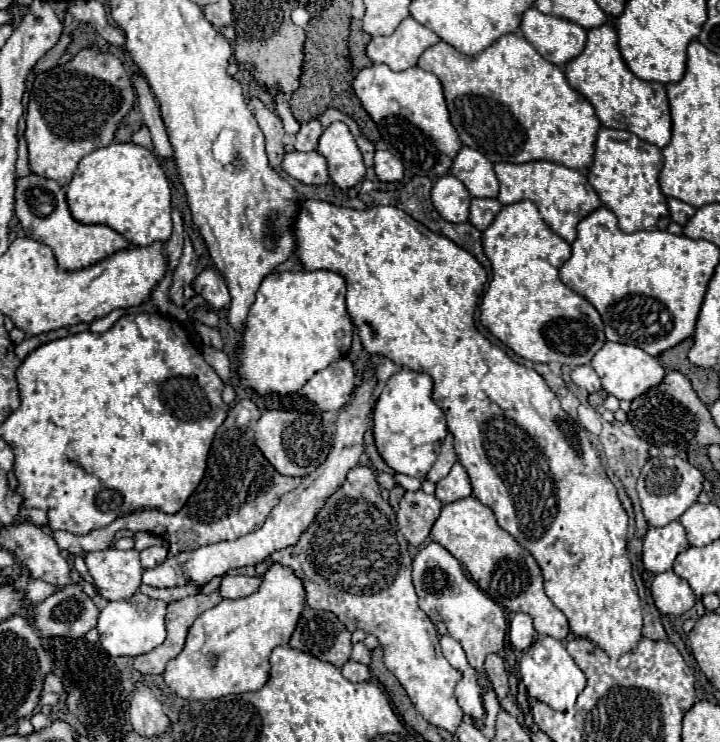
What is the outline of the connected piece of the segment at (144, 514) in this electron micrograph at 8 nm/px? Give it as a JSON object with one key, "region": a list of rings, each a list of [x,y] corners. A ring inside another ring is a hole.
{"region":[[[246,397],[236,401],[232,411],[228,413],[226,421],[218,427],[210,455],[208,455],[208,469],[196,491],[190,495],[186,505],[174,513],[166,515],[156,509],[144,509],[130,513],[126,517],[118,517],[112,525],[104,529],[96,529],[88,535],[72,535],[68,531],[52,531],[60,549],[66,549],[70,555],[82,555],[88,551],[106,549],[112,541],[114,533],[120,529],[130,531],[150,531],[158,537],[168,541],[168,551],[172,555],[180,551],[192,551],[204,545],[220,543],[220,541],[234,541],[244,537],[256,529],[260,529],[278,503],[280,495],[298,487],[298,477],[284,477],[280,475],[260,453],[258,445],[254,443],[254,431],[250,429],[250,417],[256,415],[256,405]]]}

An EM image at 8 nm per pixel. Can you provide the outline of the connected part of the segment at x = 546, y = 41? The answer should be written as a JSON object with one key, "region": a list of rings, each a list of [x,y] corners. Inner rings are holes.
{"region":[[[530,7],[522,17],[522,35],[550,63],[566,65],[576,59],[586,45],[586,29]]]}

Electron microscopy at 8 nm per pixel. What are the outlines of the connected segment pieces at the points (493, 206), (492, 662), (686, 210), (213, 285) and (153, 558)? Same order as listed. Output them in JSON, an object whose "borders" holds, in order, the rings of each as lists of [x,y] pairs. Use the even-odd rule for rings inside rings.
{"borders":[[[[472,199],[472,205],[470,205],[470,223],[484,231],[492,221],[494,217],[500,213],[502,205],[496,201],[496,199]]],[[[488,655],[486,663],[484,663],[484,669],[486,669],[486,675],[488,675],[502,707],[506,711],[512,709],[512,705],[516,705],[516,703],[510,697],[510,687],[508,687],[508,675],[506,675],[506,669],[504,669],[504,661],[498,655]]],[[[668,199],[668,207],[670,207],[670,217],[672,221],[676,221],[678,225],[686,225],[692,217],[692,213],[696,213],[696,209],[684,201],[678,199]]],[[[204,269],[194,279],[194,291],[202,295],[214,309],[222,309],[230,303],[230,293],[224,283],[224,277],[212,269]]],[[[148,547],[144,551],[140,551],[140,561],[142,561],[142,567],[144,569],[150,569],[150,567],[156,567],[160,565],[164,559],[166,559],[166,547]]]]}

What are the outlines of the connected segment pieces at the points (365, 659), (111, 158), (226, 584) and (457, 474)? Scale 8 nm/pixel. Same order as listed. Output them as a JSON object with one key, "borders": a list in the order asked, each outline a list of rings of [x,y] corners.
{"borders":[[[[354,643],[354,649],[352,649],[352,661],[370,665],[370,649],[366,649],[364,643]]],[[[110,143],[100,147],[86,157],[80,159],[78,169],[66,189],[66,199],[70,205],[70,213],[80,223],[100,223],[108,225],[120,235],[124,235],[130,243],[146,247],[154,241],[168,241],[172,233],[172,219],[170,219],[170,183],[158,165],[154,153],[136,143]]],[[[224,575],[224,579],[220,581],[220,587],[218,587],[218,593],[222,599],[240,599],[240,597],[254,593],[258,589],[258,583],[260,583],[260,577]]],[[[454,463],[452,471],[442,481],[436,483],[436,497],[442,503],[454,503],[454,501],[464,499],[468,495],[472,495],[468,473],[462,463]]]]}

